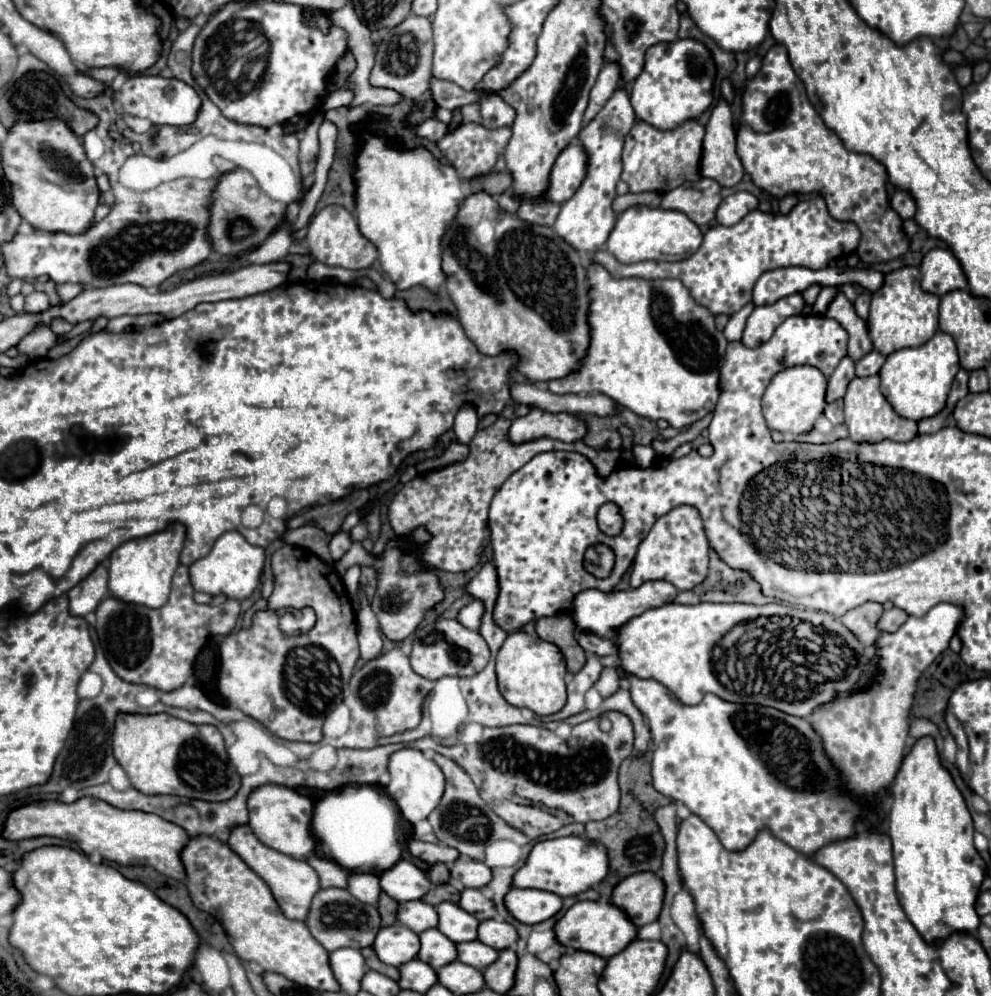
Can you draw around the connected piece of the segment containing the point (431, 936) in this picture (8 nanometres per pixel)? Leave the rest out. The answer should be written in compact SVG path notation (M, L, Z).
M428 929L428 931L420 933L420 941L422 941L422 949L420 949L418 959L432 965L434 969L440 969L458 959L456 943L452 943L438 929Z

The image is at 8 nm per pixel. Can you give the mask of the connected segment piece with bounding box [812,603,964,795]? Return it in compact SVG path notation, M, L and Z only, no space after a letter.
M938 603L922 617L908 617L908 621L896 633L880 635L876 647L880 655L880 669L882 673L876 677L876 683L870 691L856 693L856 695L838 695L832 703L820 707L820 711L812 713L812 727L824 739L824 751L840 763L840 771L848 775L848 783L856 787L856 791L872 791L872 795L884 795L886 787L890 787L892 779L896 777L900 763L902 763L902 749L908 739L908 713L912 709L916 681L920 673L942 653L948 649L950 639L956 635L960 623L964 619L964 609L954 603Z

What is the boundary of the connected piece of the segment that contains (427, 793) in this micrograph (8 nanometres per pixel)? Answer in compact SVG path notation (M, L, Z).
M408 747L396 751L390 757L388 771L390 771L390 783L388 783L386 791L396 801L402 815L410 823L418 823L418 821L426 819L438 807L438 803L444 795L444 773L434 761L426 759L422 751L408 749Z

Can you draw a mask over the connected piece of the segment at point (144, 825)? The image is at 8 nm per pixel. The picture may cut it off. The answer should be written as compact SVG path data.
M82 797L74 803L46 801L46 803L24 805L8 815L2 835L10 841L40 837L40 835L60 837L66 841L78 841L80 843L78 847L86 855L98 851L104 859L120 863L120 865L152 865L156 871L160 871L166 877L172 877L172 879L186 877L180 853L190 841L190 835L182 827L154 813L118 809L100 799Z

